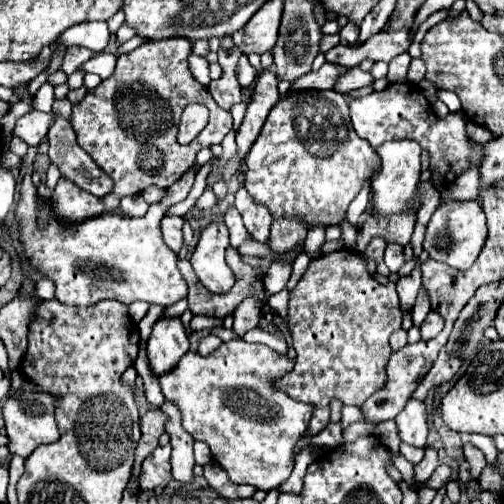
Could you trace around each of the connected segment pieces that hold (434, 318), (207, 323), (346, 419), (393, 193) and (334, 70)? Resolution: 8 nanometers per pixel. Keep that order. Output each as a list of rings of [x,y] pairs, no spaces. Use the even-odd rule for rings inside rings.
[[[429,312],[425,322],[421,324],[421,338],[435,338],[443,328],[443,320],[437,312]]]
[[[193,316],[193,330],[205,330],[205,328],[217,328],[223,326],[223,320],[215,320],[215,318],[207,318],[207,316]]]
[[[343,406],[343,418],[341,418],[343,428],[347,428],[353,422],[361,422],[361,420],[363,420],[363,414],[361,414],[359,408],[355,408],[355,406]]]
[[[395,140],[381,144],[377,148],[377,154],[381,158],[381,170],[377,178],[373,178],[371,188],[373,190],[373,216],[389,216],[389,212],[405,212],[409,208],[409,200],[413,198],[413,192],[419,182],[421,174],[421,146],[413,140]]]
[[[325,62],[317,72],[307,72],[305,76],[301,76],[297,82],[291,84],[291,92],[301,92],[301,90],[329,90],[333,88],[337,76],[341,76],[341,72],[345,72],[345,68],[335,66]]]

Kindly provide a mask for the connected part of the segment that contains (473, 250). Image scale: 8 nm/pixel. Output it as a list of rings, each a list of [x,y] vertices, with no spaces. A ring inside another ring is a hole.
[[[441,198],[437,210],[433,212],[433,216],[427,224],[423,248],[429,252],[429,258],[443,262],[457,270],[467,270],[477,260],[477,256],[485,244],[485,232],[487,232],[485,214],[481,212],[481,204],[477,204],[477,200],[457,202],[457,200]]]

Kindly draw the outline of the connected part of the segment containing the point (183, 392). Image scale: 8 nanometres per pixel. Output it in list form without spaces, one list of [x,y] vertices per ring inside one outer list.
[[[233,340],[221,344],[209,356],[201,356],[199,352],[189,350],[181,358],[181,364],[169,372],[169,376],[161,376],[161,388],[163,396],[181,410],[185,430],[195,440],[201,440],[209,446],[213,460],[227,472],[233,484],[249,484],[257,490],[269,492],[291,476],[295,462],[295,444],[307,432],[313,412],[311,404],[297,402],[275,386],[275,382],[291,370],[293,360],[289,360],[285,354],[273,352],[265,344],[247,344],[245,340]]]

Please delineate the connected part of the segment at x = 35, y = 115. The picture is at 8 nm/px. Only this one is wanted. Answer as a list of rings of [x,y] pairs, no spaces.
[[[31,110],[29,114],[21,116],[15,126],[15,136],[25,140],[29,146],[39,146],[41,140],[45,140],[49,128],[53,124],[53,114]]]

